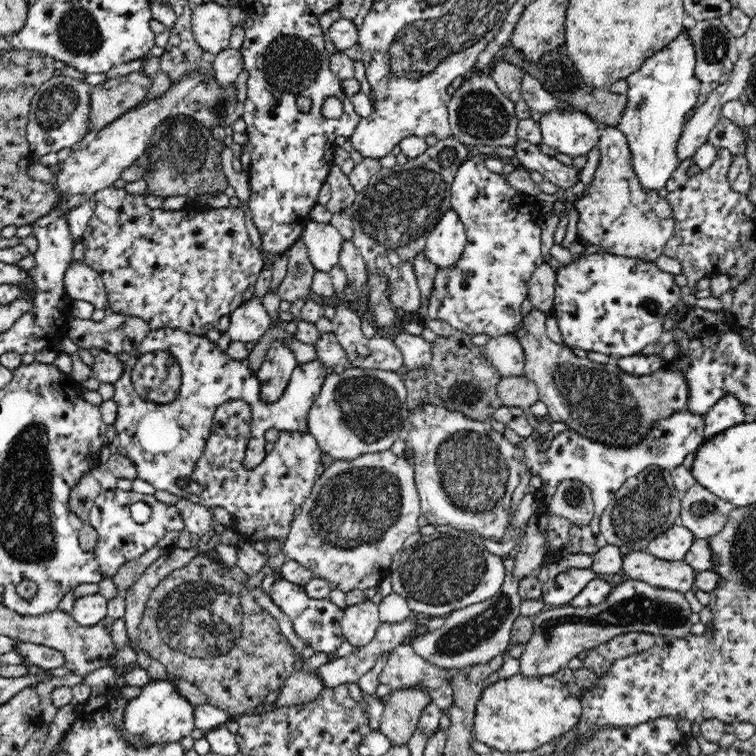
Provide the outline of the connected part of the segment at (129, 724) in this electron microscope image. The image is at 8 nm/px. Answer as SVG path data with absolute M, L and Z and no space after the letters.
M152 679L141 688L140 693L128 700L125 706L124 734L132 746L176 742L188 736L194 724L194 705L184 698L170 679Z

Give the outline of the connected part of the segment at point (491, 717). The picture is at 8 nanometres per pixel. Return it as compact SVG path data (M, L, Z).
M518 672L508 679L499 679L484 688L474 712L472 733L478 742L500 750L500 752L530 752L542 744L560 738L564 732L574 728L582 714L581 700L572 696L567 684L562 684L554 676L526 677Z

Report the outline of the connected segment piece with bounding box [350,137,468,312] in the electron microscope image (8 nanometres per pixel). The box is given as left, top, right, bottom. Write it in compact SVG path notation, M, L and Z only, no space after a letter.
M455 137L440 139L434 146L426 146L424 152L416 158L409 158L398 168L390 170L390 174L382 176L382 170L374 174L368 186L356 194L352 206L353 235L350 238L358 248L362 258L368 262L372 274L381 274L391 284L390 300L397 308L408 312L422 312L422 295L417 285L416 273L412 260L416 252L424 250L428 233L436 222L451 208L451 187L460 164L468 158L468 150L464 143Z

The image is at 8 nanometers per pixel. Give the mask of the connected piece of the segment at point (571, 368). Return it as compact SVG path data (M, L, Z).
M532 309L515 328L515 336L525 350L525 367L523 374L536 383L539 399L547 406L548 416L554 422L564 423L568 429L588 437L608 447L632 448L640 444L657 421L672 416L675 412L688 408L689 386L681 370L677 370L673 362L664 365L652 374L636 376L624 372L616 362L606 364L581 358L566 345L555 344L546 334L546 318L549 314Z

